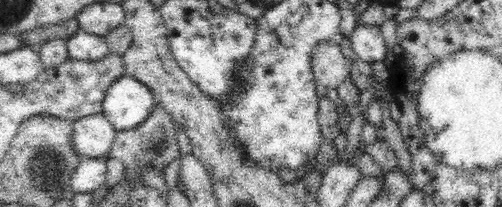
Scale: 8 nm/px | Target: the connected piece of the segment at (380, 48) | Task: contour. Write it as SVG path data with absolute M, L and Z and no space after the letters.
M364 24L357 26L350 34L351 46L358 59L366 62L380 62L386 56L387 46L382 36L380 24Z

